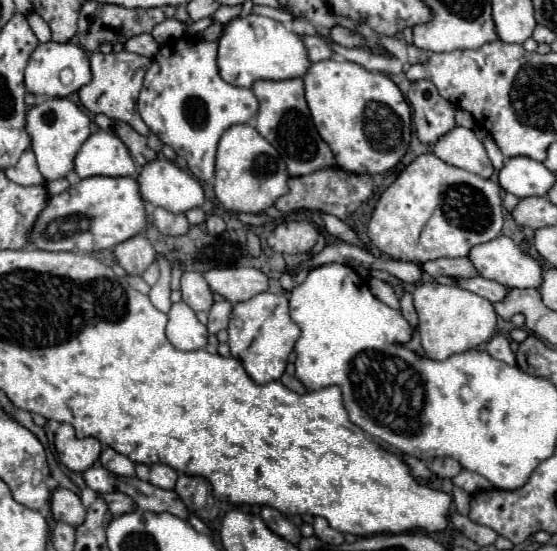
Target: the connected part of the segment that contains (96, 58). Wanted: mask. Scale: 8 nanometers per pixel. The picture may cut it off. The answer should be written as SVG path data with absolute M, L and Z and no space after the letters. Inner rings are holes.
M120 51L120 53L110 53L110 55L94 53L90 57L90 65L92 65L92 81L78 91L80 103L94 115L104 113L114 121L132 125L140 135L148 135L150 129L142 121L138 109L136 109L136 101L138 101L138 93L142 87L144 73L150 67L150 59L130 53L130 51Z

